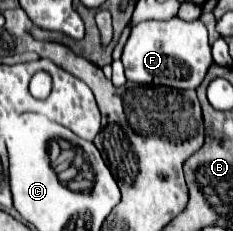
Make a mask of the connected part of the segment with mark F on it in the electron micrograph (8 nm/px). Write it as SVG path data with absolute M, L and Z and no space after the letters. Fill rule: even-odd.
M172 17L168 21L142 21L134 25L128 43L124 45L122 63L126 79L132 83L196 89L204 81L206 71L214 63L214 59L208 45L208 33L202 21L182 21L180 17Z

